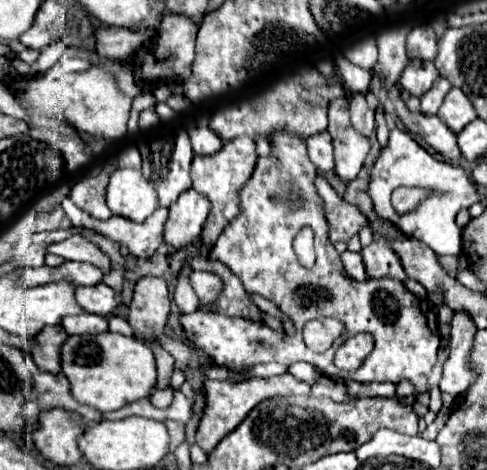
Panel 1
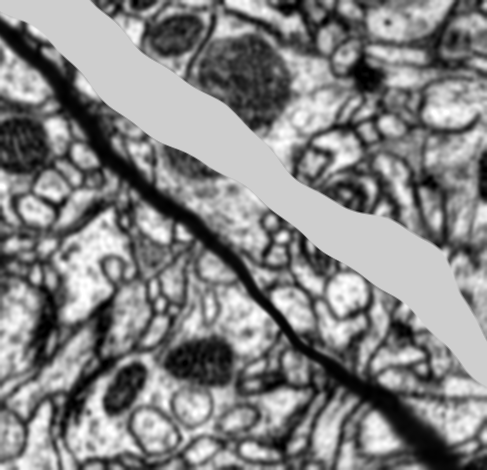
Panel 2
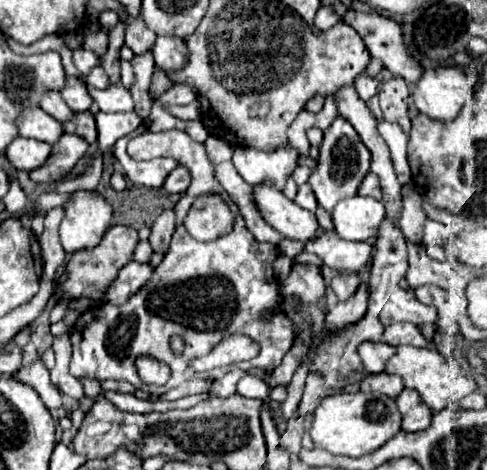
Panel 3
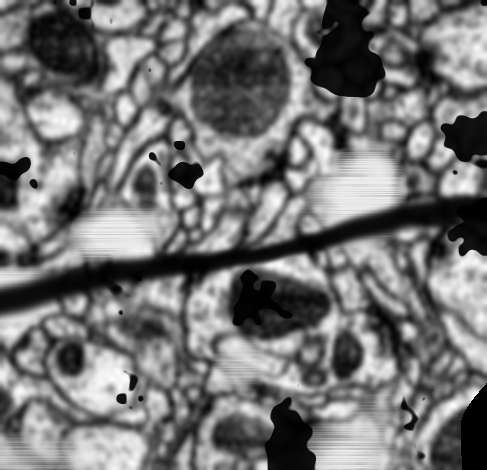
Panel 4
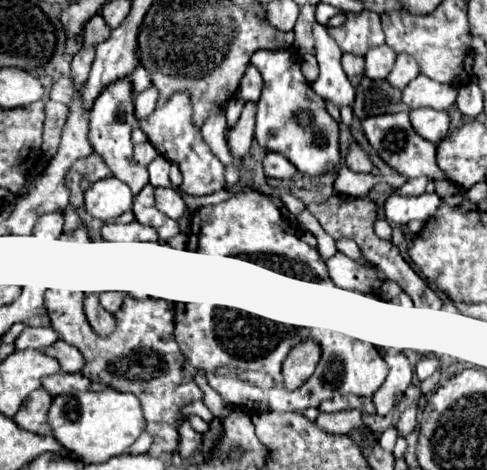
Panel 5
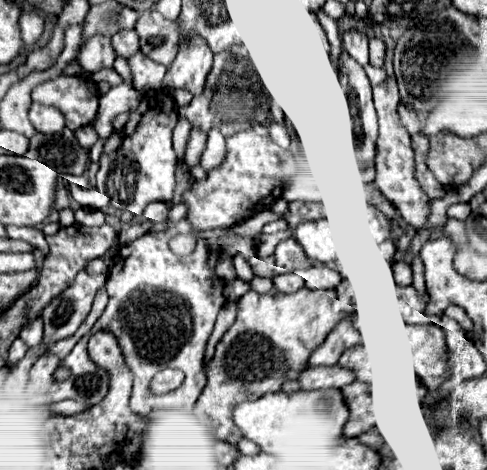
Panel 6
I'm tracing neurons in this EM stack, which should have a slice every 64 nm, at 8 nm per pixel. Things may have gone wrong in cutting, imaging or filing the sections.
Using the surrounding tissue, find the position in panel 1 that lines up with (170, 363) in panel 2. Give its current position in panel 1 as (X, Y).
(344, 295)

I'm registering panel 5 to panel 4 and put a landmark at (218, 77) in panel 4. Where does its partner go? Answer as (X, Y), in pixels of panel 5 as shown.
(167, 26)

